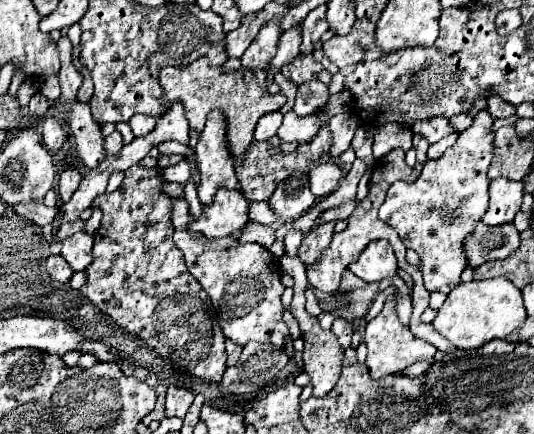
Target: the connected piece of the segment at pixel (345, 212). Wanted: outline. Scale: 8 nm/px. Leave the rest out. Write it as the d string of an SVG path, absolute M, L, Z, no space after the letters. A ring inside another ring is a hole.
M350 200L350 202L346 202L346 204L338 206L338 208L324 210L324 212L320 214L318 222L320 222L320 220L344 220L344 218L348 218L348 216L352 214L354 208L356 208L356 200Z

